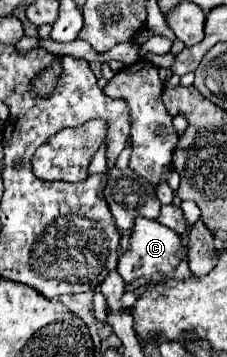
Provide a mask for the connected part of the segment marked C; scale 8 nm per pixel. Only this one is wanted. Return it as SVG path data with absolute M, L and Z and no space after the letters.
M138 217L134 227L132 227L132 235L130 235L130 247L126 253L120 255L120 261L118 261L118 273L122 275L122 279L126 283L138 279L138 277L152 277L156 271L162 271L162 273L172 273L178 265L178 259L176 259L176 253L180 251L180 247L184 247L180 243L180 237L178 233L174 233L172 229L164 227L162 223L158 221L152 221L152 219L142 219Z

